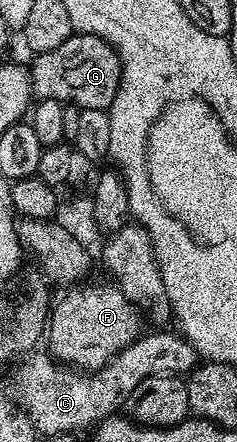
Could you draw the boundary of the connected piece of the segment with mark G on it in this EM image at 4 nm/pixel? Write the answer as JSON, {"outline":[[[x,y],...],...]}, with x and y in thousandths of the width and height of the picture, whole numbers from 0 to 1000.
{"outline":[[[312,72],[283,97],[232,106],[232,115],[152,122],[135,136],[122,176],[139,181],[143,213],[177,229],[232,224],[308,231],[342,249],[456,249],[502,206],[511,136],[451,95],[380,75]]]}

